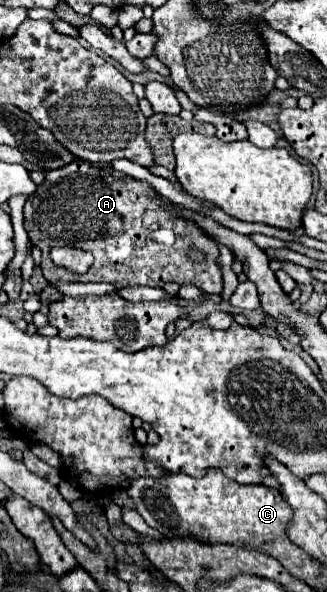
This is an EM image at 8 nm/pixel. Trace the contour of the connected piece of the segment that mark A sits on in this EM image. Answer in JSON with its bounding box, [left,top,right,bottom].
[24,160,222,294]

